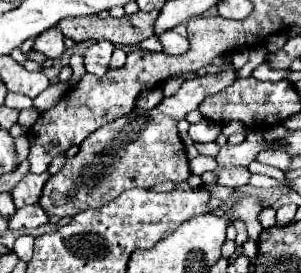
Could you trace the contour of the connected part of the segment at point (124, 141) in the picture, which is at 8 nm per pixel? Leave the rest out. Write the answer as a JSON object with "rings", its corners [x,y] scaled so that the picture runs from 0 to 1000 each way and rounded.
{"rings":[[[767,234],[728,278],[654,278],[641,293],[615,293],[575,352],[548,359],[515,396],[449,396],[435,418],[402,425],[296,491],[269,520],[262,557],[229,579],[143,689],[130,747],[163,784],[163,806],[189,813],[209,791],[249,791],[289,762],[362,747],[429,689],[502,689],[548,659],[621,659],[628,590],[608,520],[595,513],[588,447],[615,432],[628,403],[654,403],[681,352],[721,344],[774,293],[781,249]]]}

